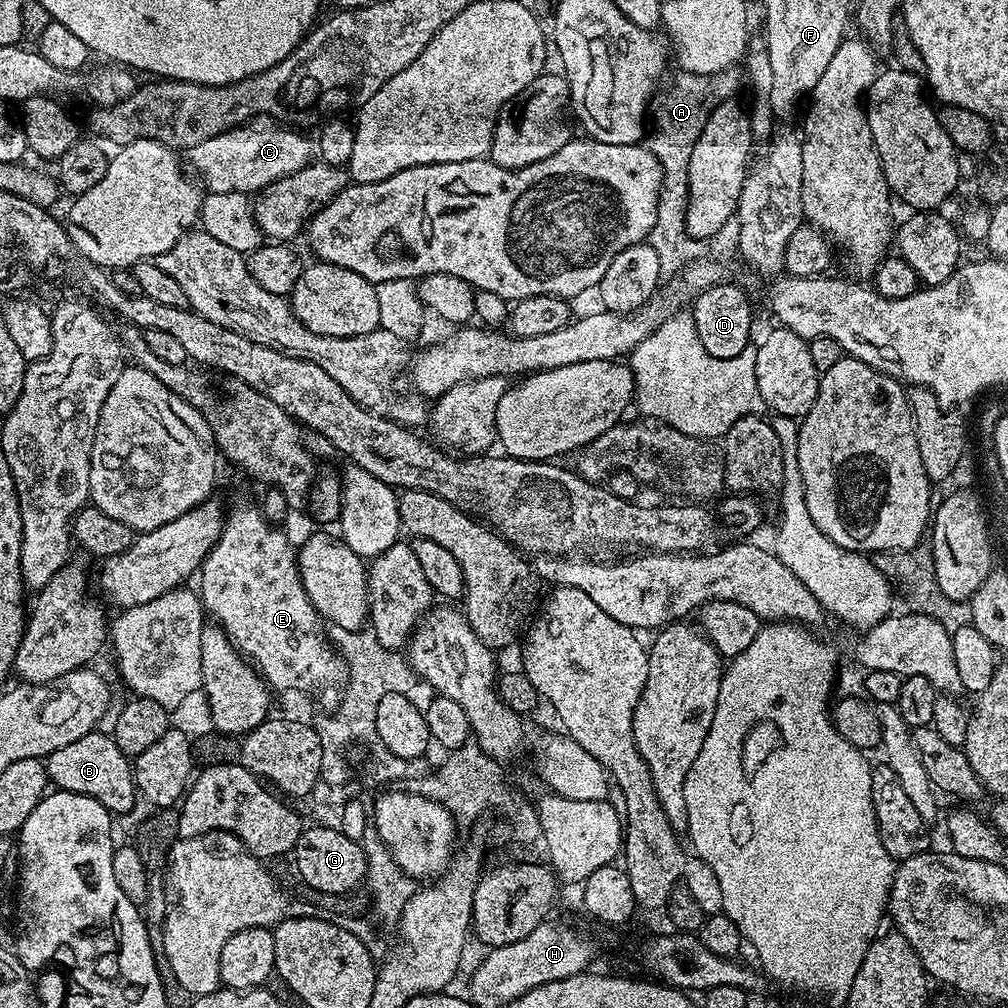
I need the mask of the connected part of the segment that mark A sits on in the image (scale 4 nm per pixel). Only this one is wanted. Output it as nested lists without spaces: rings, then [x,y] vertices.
[[[679,71],[678,76],[671,82],[670,86],[663,91],[657,91],[649,101],[649,113],[654,118],[654,132],[649,133],[646,140],[646,146],[658,158],[659,164],[663,170],[663,184],[660,187],[658,210],[656,211],[655,224],[651,228],[648,235],[647,243],[658,255],[659,274],[663,281],[671,281],[679,276],[685,268],[696,263],[704,255],[705,243],[693,236],[685,230],[685,214],[689,204],[689,168],[690,157],[694,150],[694,145],[702,132],[706,118],[718,107],[722,102],[733,99],[737,94],[740,86],[742,88],[744,78],[743,75],[727,76],[725,72],[706,74],[688,73]]]

